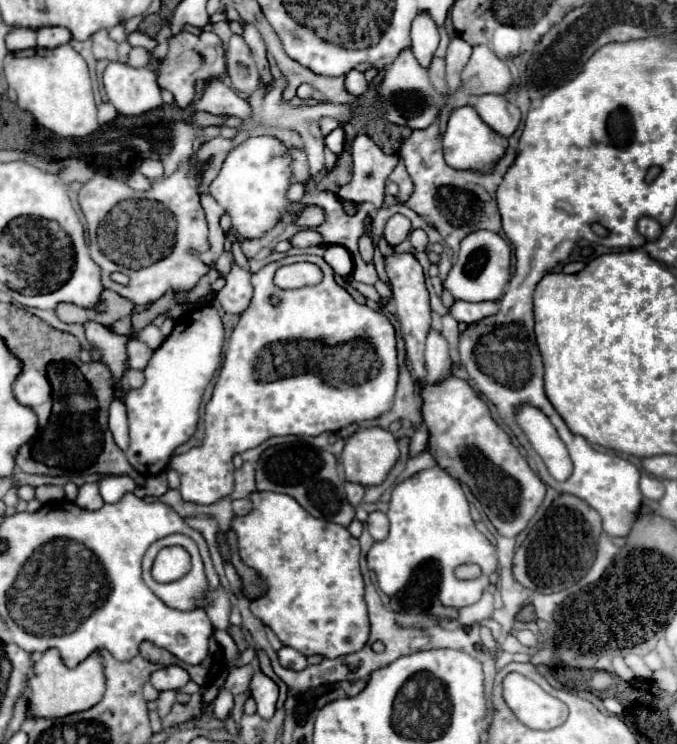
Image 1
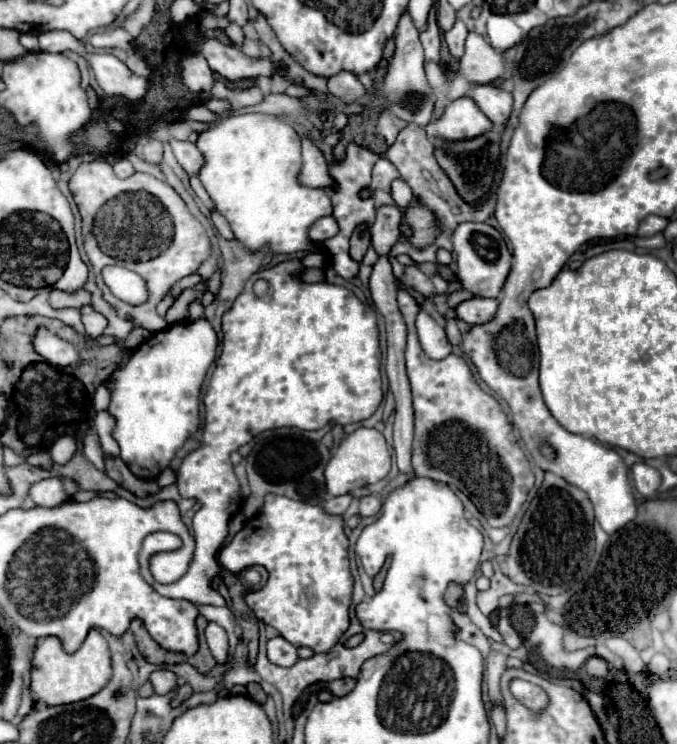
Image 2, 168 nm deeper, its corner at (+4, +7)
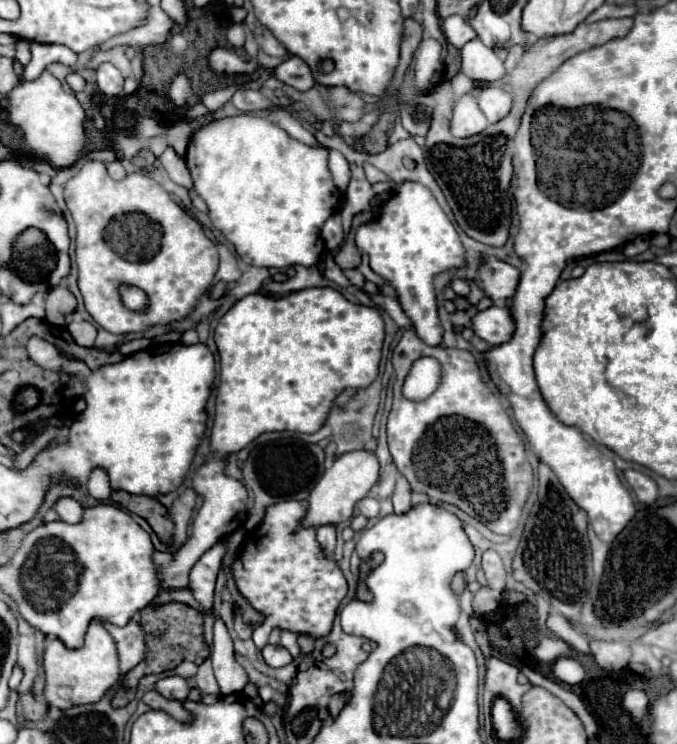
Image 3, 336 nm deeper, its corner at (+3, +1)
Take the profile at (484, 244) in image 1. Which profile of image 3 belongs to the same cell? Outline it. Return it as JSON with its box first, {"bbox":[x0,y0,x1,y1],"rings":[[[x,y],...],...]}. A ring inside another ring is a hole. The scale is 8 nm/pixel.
{"bbox":[479,256,521,302],"rings":[[[489,256],[485,264],[479,268],[479,284],[493,302],[505,302],[505,298],[513,296],[519,286],[521,270]]]}

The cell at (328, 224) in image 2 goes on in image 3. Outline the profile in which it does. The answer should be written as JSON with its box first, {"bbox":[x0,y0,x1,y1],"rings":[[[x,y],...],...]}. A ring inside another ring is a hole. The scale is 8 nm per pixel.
{"bbox":[321,212,343,250],"rings":[[[335,212],[327,222],[325,222],[325,226],[321,228],[321,234],[323,234],[323,238],[325,238],[325,244],[327,244],[327,248],[329,250],[337,250],[339,248],[339,244],[343,242],[343,226],[341,226],[341,214],[339,212]]]}

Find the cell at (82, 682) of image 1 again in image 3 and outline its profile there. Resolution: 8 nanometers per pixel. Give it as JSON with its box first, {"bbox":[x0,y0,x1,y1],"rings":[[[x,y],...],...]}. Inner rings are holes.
{"bbox":[45,620,119,710],"rings":[[[91,620],[89,630],[85,634],[85,644],[79,650],[69,650],[59,638],[51,640],[45,648],[45,698],[49,706],[57,706],[67,710],[69,706],[93,704],[103,698],[103,694],[119,680],[119,660],[117,660],[117,644],[113,636],[105,630],[99,620]]]}

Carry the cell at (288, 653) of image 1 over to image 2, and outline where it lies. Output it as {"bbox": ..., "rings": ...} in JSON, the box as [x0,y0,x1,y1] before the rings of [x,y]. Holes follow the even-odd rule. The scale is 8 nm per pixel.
{"bbox":[268,636,298,666],"rings":[[[282,636],[268,640],[268,658],[276,666],[292,666],[298,662],[298,652],[296,646],[284,640]]]}

